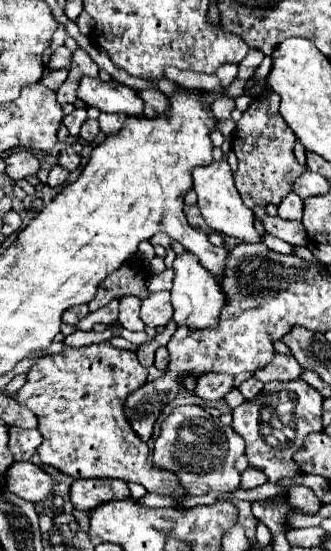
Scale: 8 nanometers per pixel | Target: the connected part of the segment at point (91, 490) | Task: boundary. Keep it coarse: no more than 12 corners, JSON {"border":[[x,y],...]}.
{"border":[[75,479],[71,503],[91,511],[129,497],[121,479]]}

